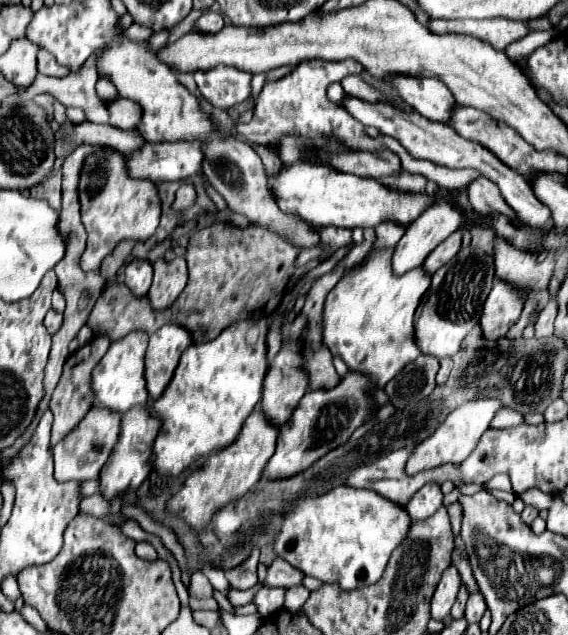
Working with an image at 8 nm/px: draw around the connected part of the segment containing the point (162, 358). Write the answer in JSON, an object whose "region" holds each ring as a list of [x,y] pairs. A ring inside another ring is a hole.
{"region":[[[179,325],[161,327],[149,337],[149,347],[145,353],[145,381],[151,399],[159,399],[189,343],[191,337]]]}

